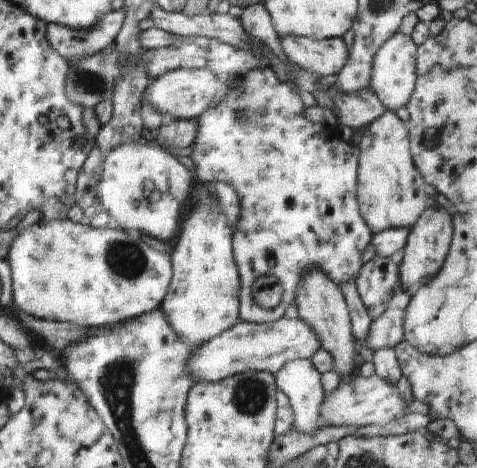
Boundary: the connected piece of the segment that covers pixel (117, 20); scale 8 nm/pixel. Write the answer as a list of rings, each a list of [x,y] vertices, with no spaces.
[[[108,11],[88,30],[71,29],[58,23],[47,23],[46,38],[50,46],[69,62],[72,60],[91,57],[104,49],[115,46],[117,34],[122,28],[125,12]]]

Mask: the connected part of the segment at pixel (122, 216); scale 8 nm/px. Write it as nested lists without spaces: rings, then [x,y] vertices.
[[[148,138],[126,140],[117,144],[103,162],[97,186],[99,201],[116,220],[118,228],[136,229],[166,243],[180,230],[182,206],[188,204],[192,190],[191,172],[179,161]]]

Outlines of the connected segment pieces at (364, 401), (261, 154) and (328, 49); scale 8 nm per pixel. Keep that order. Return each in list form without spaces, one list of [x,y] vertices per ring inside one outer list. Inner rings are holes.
[[[357,373],[350,378],[342,378],[333,392],[324,395],[319,415],[321,425],[328,427],[358,428],[366,425],[381,427],[400,418],[408,405],[397,390],[397,385],[392,386],[376,374],[363,377]]]
[[[258,66],[250,69],[244,76],[237,79],[234,84],[234,88],[229,90],[229,93],[216,105],[209,106],[197,119],[197,129],[194,142],[191,144],[192,154],[190,158],[195,164],[195,176],[196,180],[202,183],[206,182],[223,182],[230,184],[234,187],[238,198],[240,199],[241,211],[239,214],[239,220],[236,221],[234,230],[232,233],[232,248],[233,257],[236,266],[239,269],[239,275],[241,280],[241,292],[240,292],[240,320],[248,321],[249,323],[268,323],[274,322],[282,317],[286,308],[293,302],[295,290],[298,283],[304,277],[304,274],[308,273],[310,269],[320,269],[327,274],[327,277],[331,281],[334,281],[338,286],[344,284],[357,277],[362,265],[361,261],[362,251],[370,244],[370,239],[374,234],[359,211],[359,204],[357,201],[357,168],[359,163],[360,149],[358,145],[354,145],[352,142],[345,142],[341,138],[336,136],[327,135],[326,125],[321,123],[312,123],[312,121],[306,119],[304,115],[290,114],[286,112],[286,106],[282,106],[286,100],[288,100],[288,92],[294,92],[294,83],[290,80],[281,81],[277,74],[273,71],[271,66]],[[262,275],[273,276],[277,278],[278,284],[282,287],[282,298],[280,302],[271,309],[260,306],[252,298],[252,283],[256,278]]]
[[[279,36],[279,41],[290,63],[318,77],[338,74],[349,55],[349,48],[342,37],[319,41],[308,37]]]

